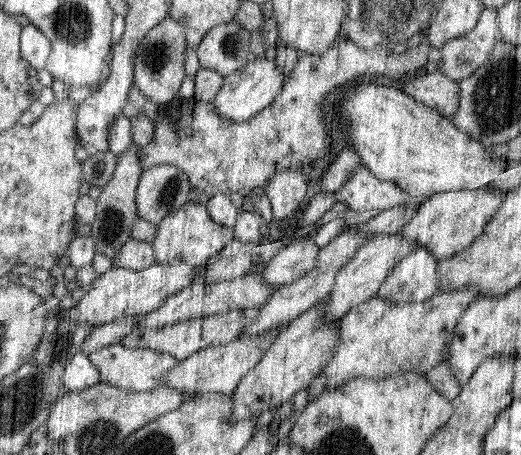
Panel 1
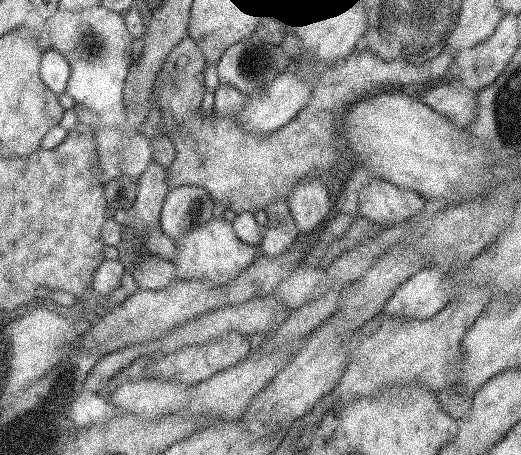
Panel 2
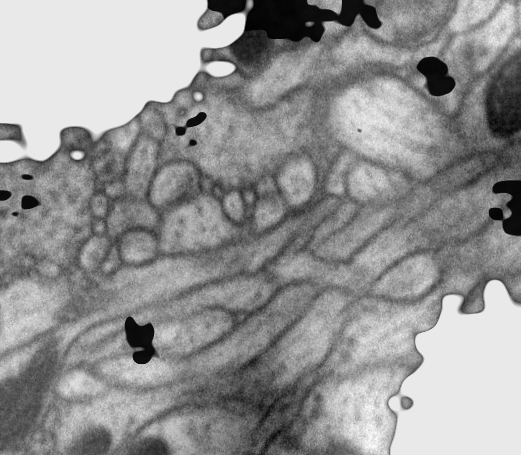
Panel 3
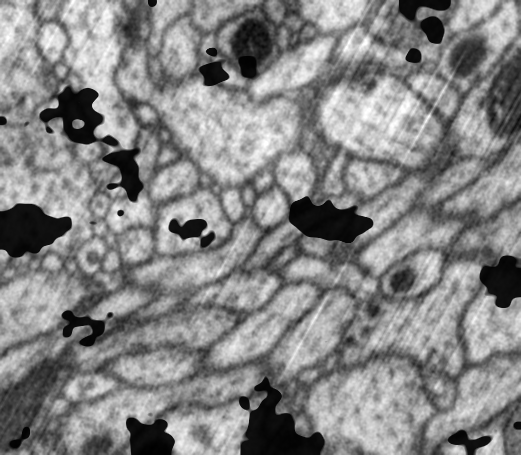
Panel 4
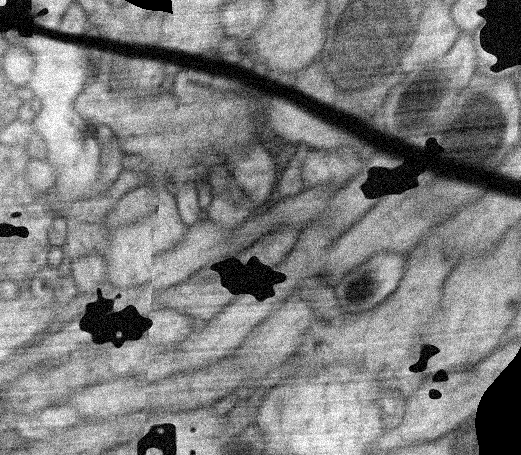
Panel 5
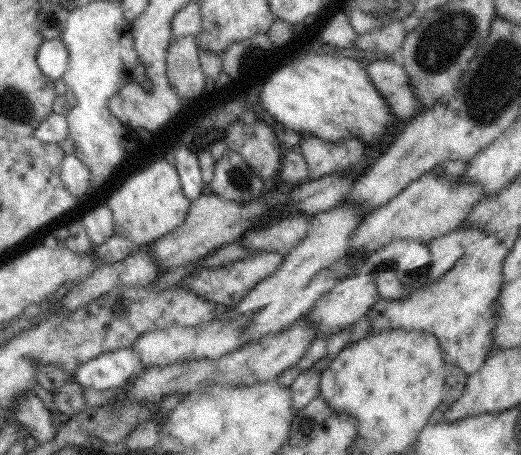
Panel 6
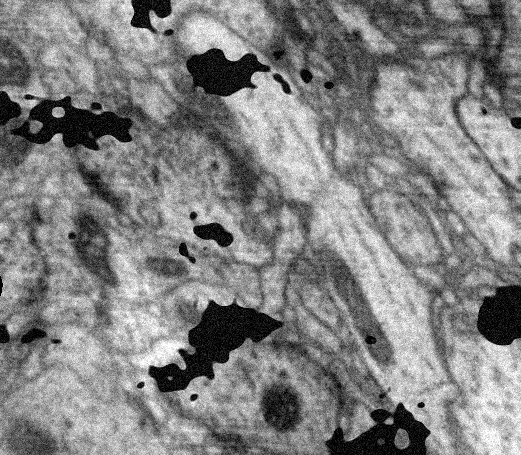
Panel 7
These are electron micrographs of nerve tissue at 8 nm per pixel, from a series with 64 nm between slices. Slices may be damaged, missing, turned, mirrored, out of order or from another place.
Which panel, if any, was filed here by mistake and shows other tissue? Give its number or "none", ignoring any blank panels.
7

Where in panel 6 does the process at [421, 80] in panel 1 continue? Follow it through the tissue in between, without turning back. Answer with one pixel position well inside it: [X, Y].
[394, 82]

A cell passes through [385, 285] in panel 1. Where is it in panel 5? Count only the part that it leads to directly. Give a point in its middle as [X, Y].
[377, 279]

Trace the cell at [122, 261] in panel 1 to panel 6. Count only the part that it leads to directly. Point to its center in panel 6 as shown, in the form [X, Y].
[99, 223]

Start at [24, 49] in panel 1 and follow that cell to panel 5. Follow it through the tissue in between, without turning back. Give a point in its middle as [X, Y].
[18, 65]

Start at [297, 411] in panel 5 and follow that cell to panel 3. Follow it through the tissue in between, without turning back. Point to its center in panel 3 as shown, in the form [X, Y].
[362, 427]

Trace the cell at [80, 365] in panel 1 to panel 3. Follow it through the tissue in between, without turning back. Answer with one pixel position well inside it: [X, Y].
[78, 384]

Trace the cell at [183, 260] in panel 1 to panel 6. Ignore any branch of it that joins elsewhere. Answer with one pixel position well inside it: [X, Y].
[143, 204]

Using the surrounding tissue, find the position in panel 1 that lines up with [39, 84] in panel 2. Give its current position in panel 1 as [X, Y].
[20, 58]

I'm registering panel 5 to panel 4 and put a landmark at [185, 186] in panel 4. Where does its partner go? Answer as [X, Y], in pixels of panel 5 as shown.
[143, 214]

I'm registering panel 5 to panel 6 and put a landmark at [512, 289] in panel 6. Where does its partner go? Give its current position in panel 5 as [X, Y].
[455, 309]

